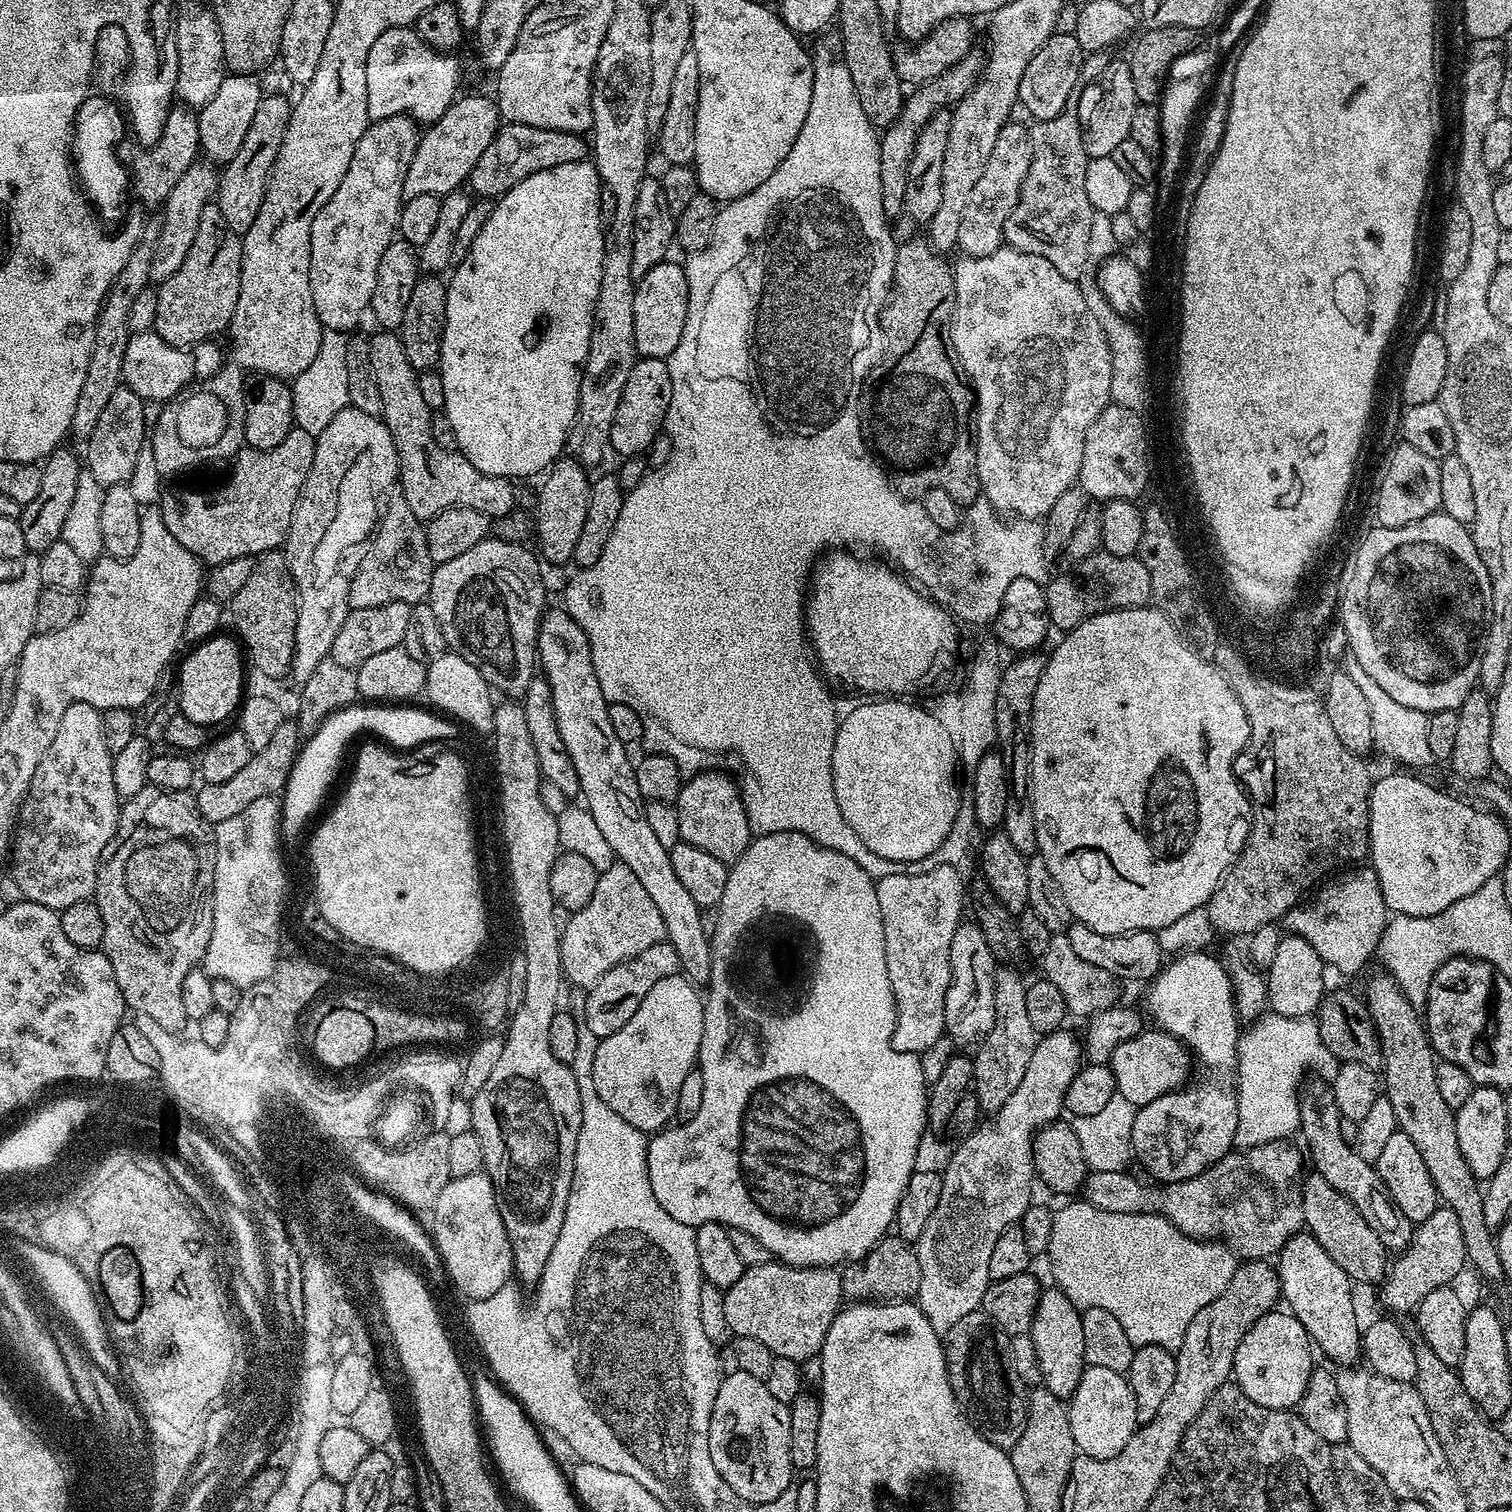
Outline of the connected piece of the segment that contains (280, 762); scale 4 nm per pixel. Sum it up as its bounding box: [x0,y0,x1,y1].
[194,718,302,826]

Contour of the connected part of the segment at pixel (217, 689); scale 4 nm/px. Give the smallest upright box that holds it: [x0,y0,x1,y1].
[178,634,246,726]

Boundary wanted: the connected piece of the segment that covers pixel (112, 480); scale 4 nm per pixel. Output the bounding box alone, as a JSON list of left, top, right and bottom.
[86,386,150,488]

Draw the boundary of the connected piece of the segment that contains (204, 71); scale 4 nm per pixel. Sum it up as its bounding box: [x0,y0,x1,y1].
[174,4,226,110]

